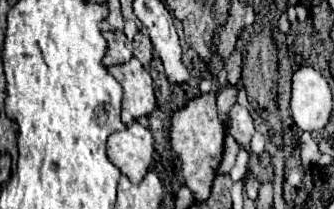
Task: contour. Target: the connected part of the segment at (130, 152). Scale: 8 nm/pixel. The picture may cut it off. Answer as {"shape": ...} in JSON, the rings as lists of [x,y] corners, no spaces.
{"shape":[[[133,121],[123,131],[109,135],[107,157],[109,161],[129,177],[131,183],[139,183],[149,171],[153,159],[153,135],[139,121]]]}

